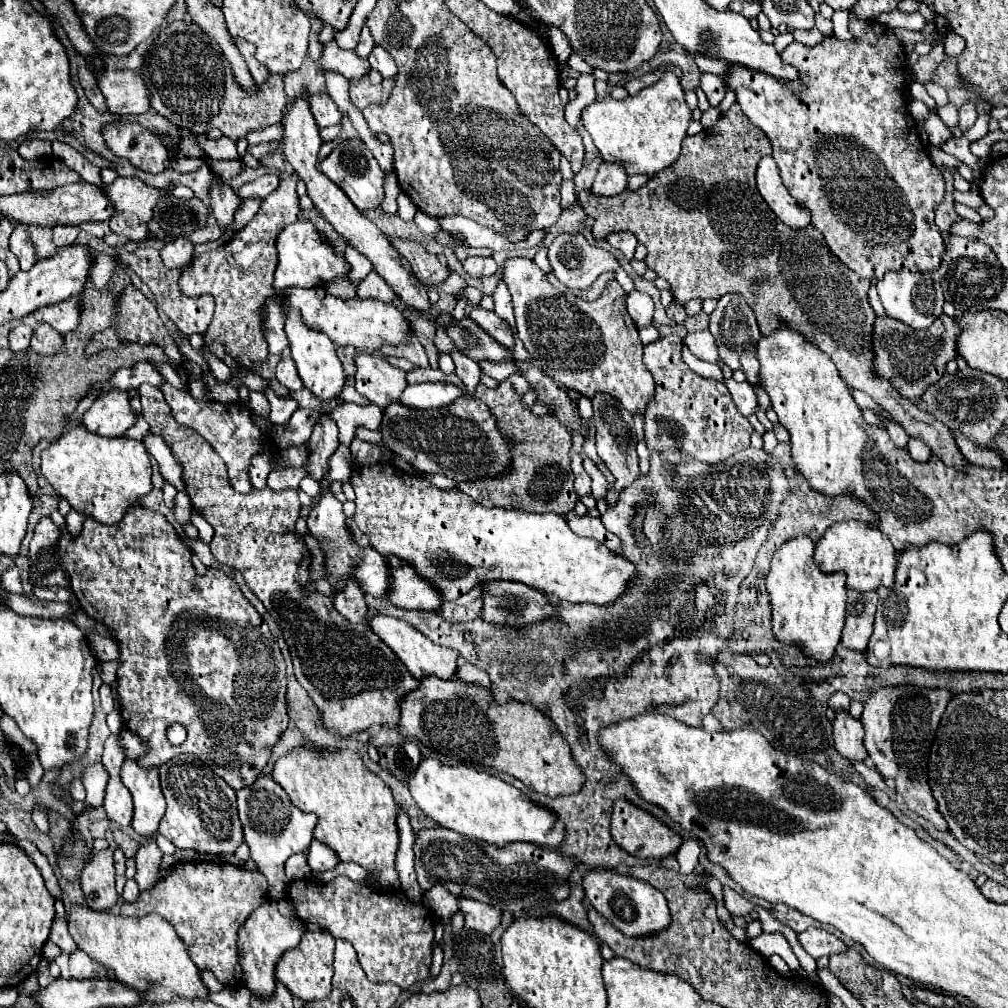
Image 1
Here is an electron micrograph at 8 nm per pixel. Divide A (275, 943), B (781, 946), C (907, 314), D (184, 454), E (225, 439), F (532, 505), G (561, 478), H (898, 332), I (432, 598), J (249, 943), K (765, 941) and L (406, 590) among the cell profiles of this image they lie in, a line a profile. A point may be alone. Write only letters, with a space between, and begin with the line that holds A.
A J
B K
C
D
E
F G
H
I L

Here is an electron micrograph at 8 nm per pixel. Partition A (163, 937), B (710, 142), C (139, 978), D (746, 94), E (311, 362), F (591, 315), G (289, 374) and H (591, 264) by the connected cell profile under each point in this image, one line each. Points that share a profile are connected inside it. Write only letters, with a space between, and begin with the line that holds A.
A C
B
D
E
F
G
H

